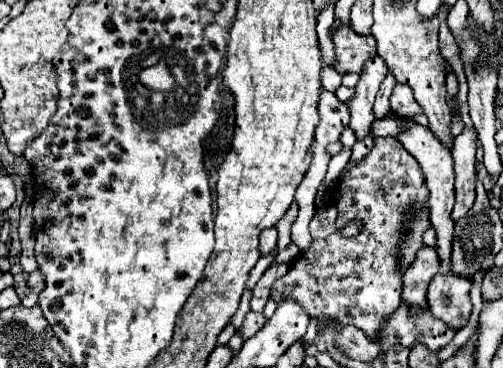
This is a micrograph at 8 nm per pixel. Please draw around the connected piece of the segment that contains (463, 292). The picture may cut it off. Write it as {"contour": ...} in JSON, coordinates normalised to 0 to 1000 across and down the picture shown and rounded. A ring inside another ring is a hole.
{"contour":[[[897,739],[865,745],[849,793],[857,853],[873,870],[885,870],[889,886],[917,897],[932,875],[940,842],[932,788],[936,788],[932,755],[901,750]]]}

